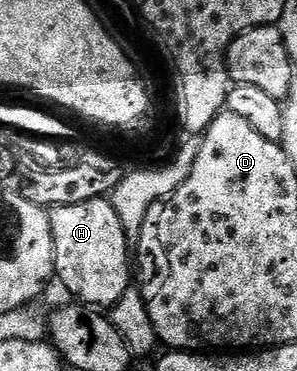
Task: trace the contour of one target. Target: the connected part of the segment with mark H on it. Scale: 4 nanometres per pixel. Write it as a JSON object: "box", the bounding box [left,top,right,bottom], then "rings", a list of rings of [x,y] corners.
{"box":[49,195,133,311],"rings":[[[102,195],[76,205],[56,205],[49,216],[57,281],[75,296],[72,298],[78,304],[95,311],[109,311],[133,281],[133,267],[127,263],[129,235],[121,227],[117,211]]]}

